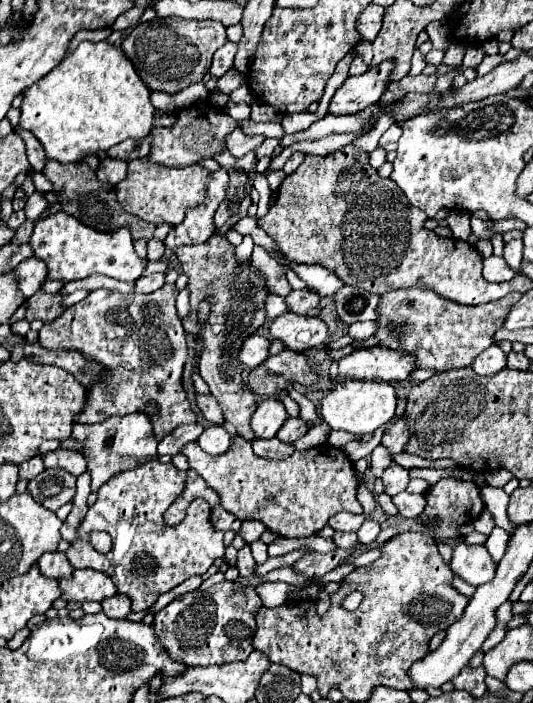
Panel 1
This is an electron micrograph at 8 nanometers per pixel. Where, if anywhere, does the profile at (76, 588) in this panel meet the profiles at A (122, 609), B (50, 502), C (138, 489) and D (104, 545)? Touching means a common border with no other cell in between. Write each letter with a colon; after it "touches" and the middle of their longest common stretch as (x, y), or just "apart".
A: touches (108, 597)
B: apart
C: touches (104, 574)
D: apart

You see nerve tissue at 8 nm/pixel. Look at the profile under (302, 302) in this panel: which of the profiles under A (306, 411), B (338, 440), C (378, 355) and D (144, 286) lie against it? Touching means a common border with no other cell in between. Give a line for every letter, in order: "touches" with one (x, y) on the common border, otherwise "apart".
A: apart
B: apart
C: apart
D: apart

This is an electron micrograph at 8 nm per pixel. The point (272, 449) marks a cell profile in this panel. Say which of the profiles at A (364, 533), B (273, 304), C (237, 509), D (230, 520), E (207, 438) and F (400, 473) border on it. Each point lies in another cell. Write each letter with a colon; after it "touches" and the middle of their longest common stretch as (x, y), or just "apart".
A: apart
B: apart
C: touches (267, 458)
D: apart
E: apart
F: apart

